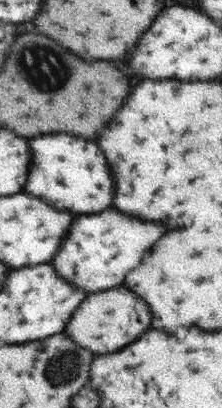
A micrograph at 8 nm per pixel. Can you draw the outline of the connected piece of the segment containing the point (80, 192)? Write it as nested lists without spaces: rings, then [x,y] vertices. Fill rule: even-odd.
[[[67,133],[43,134],[29,138],[31,153],[35,154],[35,158],[29,166],[31,174],[23,193],[35,194],[55,208],[67,208],[83,214],[109,208],[115,200],[115,180],[113,170],[97,144],[96,140]]]

